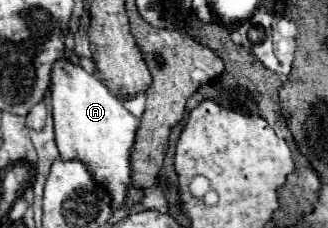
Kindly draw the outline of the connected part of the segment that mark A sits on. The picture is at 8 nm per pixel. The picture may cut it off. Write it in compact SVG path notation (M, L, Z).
M67 58L55 60L51 68L51 106L55 120L55 142L61 158L85 162L93 178L109 188L113 208L119 208L125 200L129 184L129 148L133 146L139 118L129 114L93 74L85 72L79 64L69 62Z

